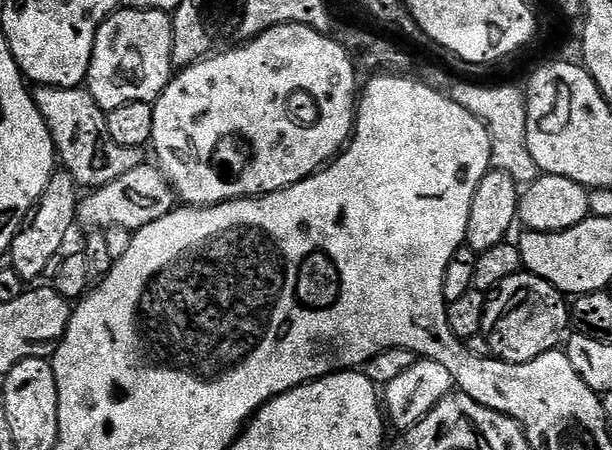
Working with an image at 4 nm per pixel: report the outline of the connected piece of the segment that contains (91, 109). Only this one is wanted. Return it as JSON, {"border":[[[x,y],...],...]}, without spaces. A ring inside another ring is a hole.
{"border":[[[37,86],[32,96],[51,132],[60,165],[73,177],[78,187],[106,186],[111,184],[111,180],[119,180],[123,172],[131,172],[131,168],[146,161],[144,149],[123,148],[108,137],[106,111],[99,108],[88,89],[72,86],[66,90],[56,90],[54,86]]]}

